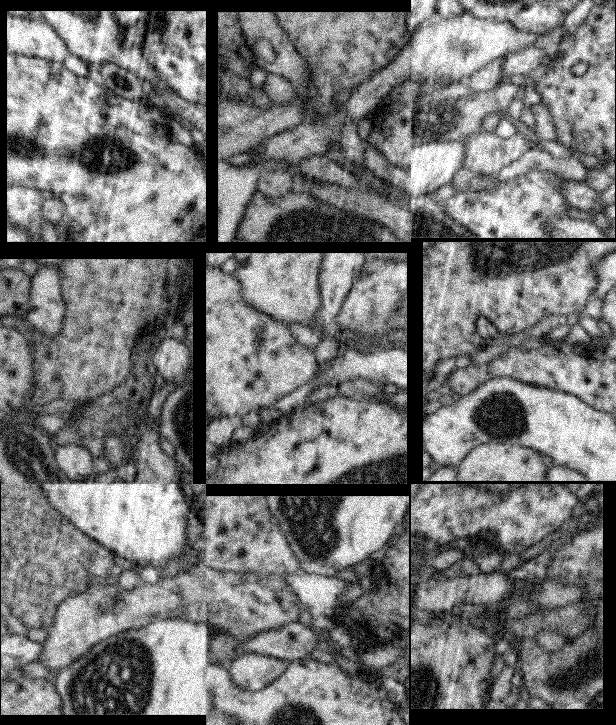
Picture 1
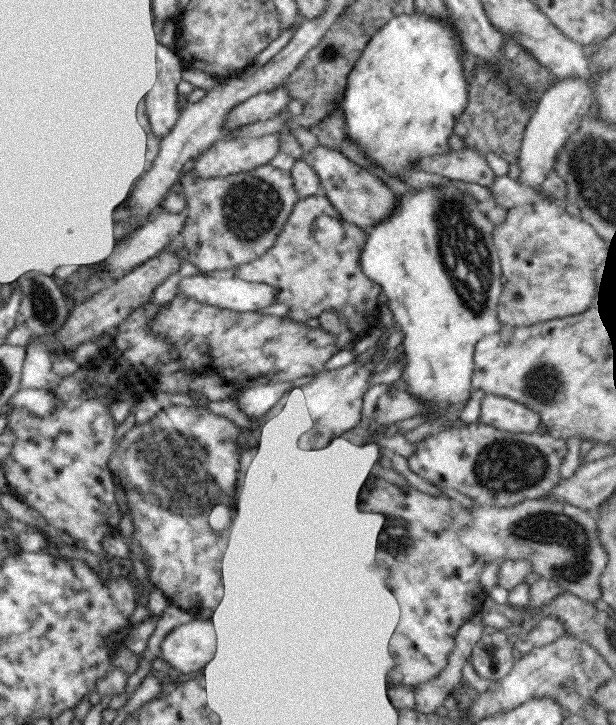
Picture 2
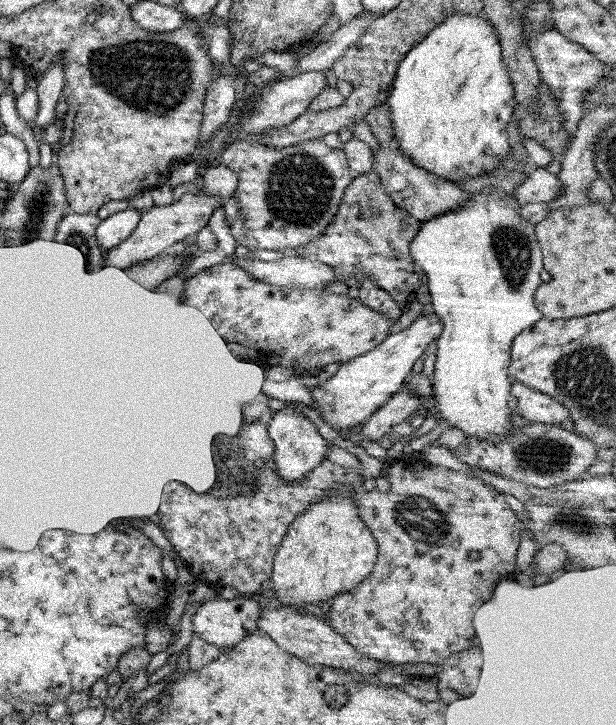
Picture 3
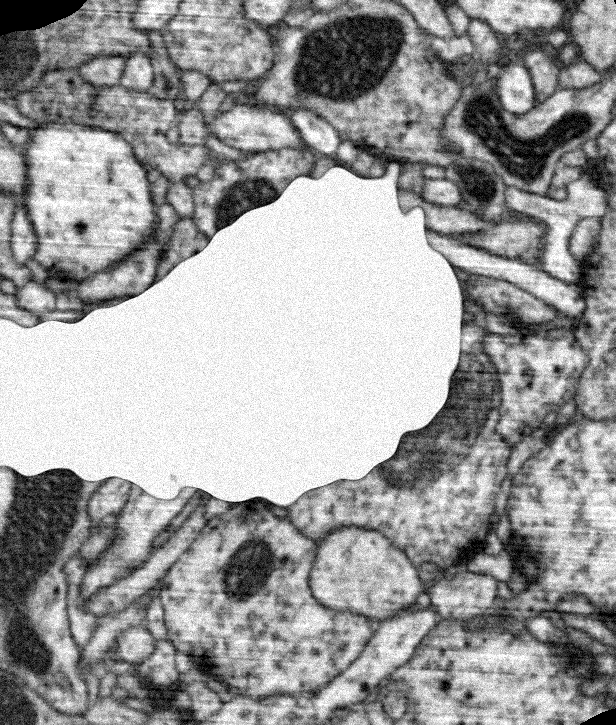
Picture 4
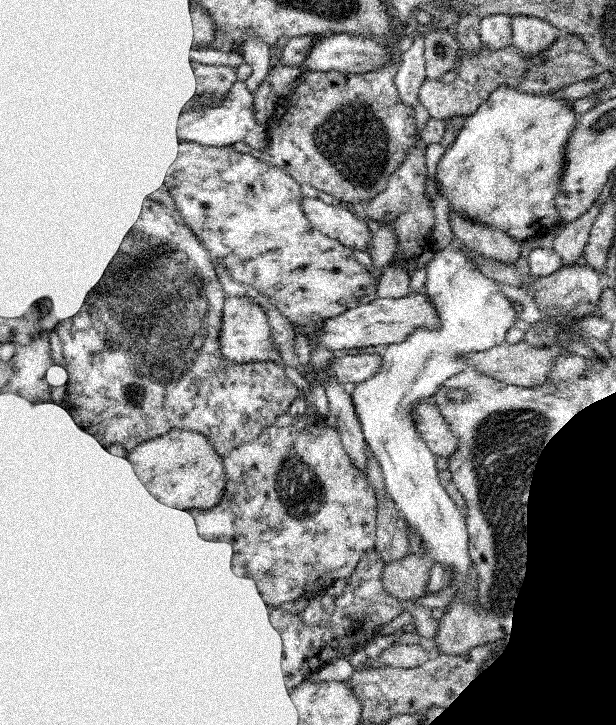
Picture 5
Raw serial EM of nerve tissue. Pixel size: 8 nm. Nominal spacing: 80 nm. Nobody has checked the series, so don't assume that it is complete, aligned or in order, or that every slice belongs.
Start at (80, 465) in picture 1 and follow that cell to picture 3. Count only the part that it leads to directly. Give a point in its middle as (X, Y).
(112, 231)

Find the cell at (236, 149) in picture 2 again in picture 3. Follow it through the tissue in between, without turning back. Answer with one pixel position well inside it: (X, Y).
(371, 63)

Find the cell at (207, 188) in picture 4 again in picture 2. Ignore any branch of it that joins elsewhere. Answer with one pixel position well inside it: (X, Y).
(229, 221)

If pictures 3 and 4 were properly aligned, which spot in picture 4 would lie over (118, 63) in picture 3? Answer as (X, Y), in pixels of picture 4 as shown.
(376, 31)

